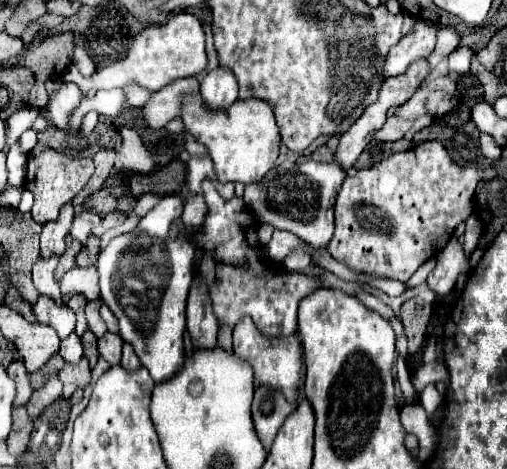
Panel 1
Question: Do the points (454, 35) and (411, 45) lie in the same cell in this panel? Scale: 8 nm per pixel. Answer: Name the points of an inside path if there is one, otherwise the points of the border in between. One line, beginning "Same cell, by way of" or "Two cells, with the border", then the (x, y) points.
Two cells, with the border (427, 58), (430, 57), (432, 55), (432, 52), (434, 52), (435, 50), (438, 35), (438, 32), (436, 32), (436, 28), (438, 28), (438, 25)

